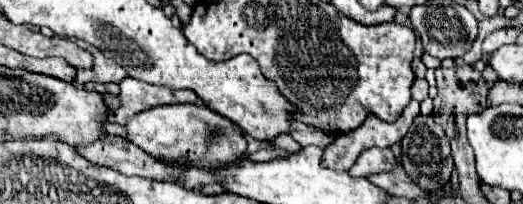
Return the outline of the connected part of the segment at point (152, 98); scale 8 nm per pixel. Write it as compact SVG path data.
M127 76L119 84L119 102L121 106L115 110L109 110L107 118L109 122L123 124L127 122L133 114L147 110L151 106L161 106L161 104L185 104L185 102L197 102L197 94L193 90L171 90L167 86L155 86L143 80L135 80Z

